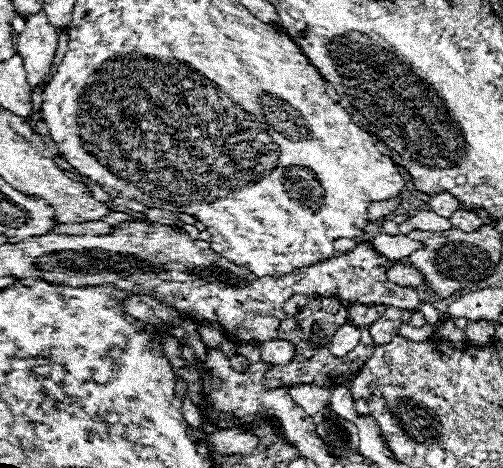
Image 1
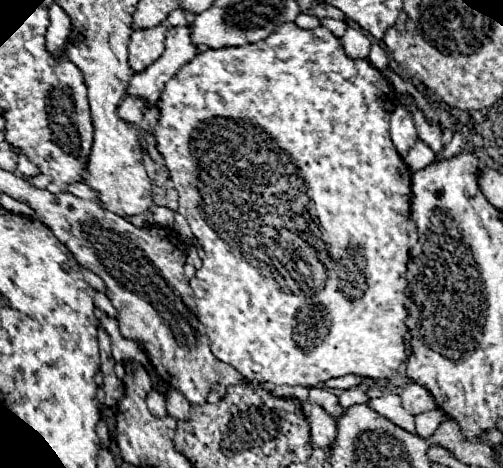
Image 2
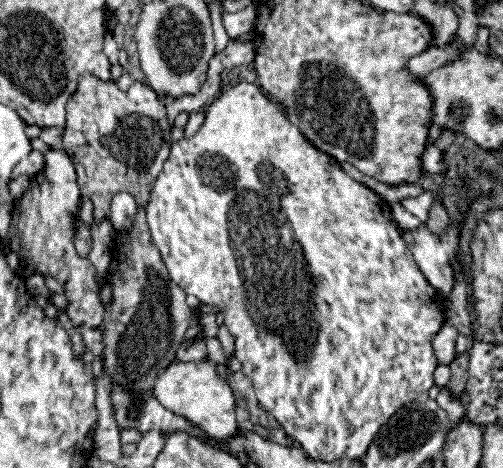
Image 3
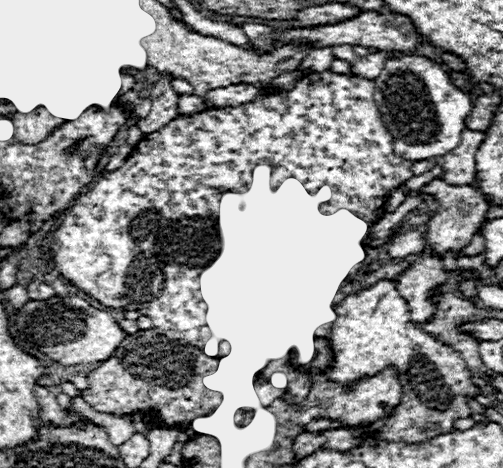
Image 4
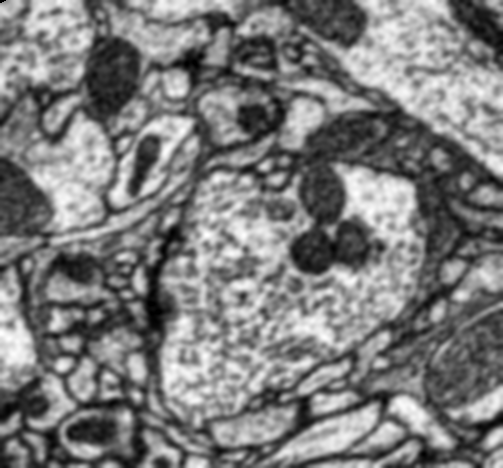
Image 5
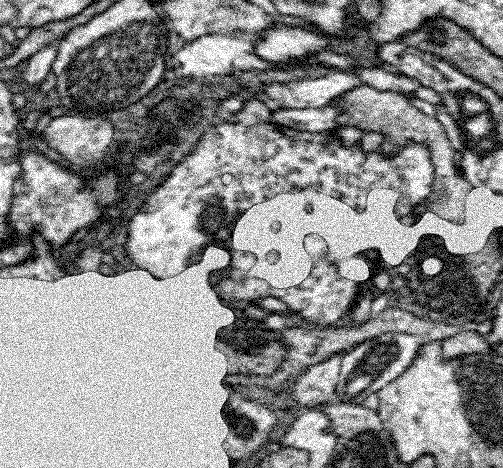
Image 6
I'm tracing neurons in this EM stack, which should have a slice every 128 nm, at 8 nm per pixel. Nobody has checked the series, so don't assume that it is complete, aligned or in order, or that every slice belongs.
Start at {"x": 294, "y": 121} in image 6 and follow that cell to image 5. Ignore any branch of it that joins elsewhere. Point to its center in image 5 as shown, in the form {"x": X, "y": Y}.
{"x": 318, "y": 378}

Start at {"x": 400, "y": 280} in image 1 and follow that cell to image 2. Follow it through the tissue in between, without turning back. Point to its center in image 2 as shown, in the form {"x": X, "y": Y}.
{"x": 323, "y": 430}

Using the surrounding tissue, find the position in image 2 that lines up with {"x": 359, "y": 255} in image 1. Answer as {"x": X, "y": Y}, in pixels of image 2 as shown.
{"x": 307, "y": 399}

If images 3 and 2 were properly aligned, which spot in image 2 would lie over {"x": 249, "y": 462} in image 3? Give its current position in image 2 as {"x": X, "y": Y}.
{"x": 108, "y": 118}

